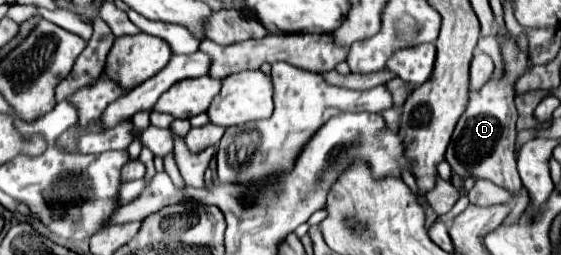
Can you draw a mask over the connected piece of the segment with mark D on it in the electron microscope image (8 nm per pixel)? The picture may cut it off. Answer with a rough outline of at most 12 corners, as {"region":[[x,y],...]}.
{"region":[[513,37],[505,65],[455,125],[453,173],[491,179],[517,197],[513,85],[529,59]]}

